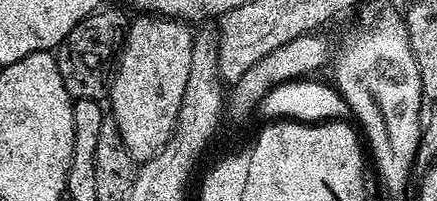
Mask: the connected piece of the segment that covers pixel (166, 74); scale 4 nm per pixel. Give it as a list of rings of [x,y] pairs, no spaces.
[[[139,16],[127,28],[123,53],[109,87],[110,117],[115,119],[125,140],[125,148],[136,163],[148,162],[163,151],[175,133],[183,93],[187,91],[187,73],[191,71],[192,27],[178,18]]]

